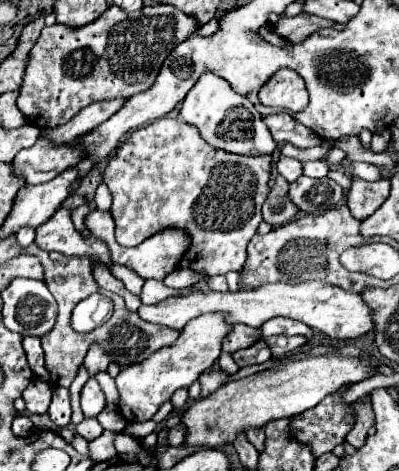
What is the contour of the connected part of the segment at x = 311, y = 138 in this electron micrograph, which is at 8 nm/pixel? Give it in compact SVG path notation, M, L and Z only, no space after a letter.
M287 112L269 114L263 118L263 122L269 128L271 136L277 138L277 142L291 142L297 148L313 148L323 142L321 138L315 140L315 134L307 130L307 126L295 122Z

